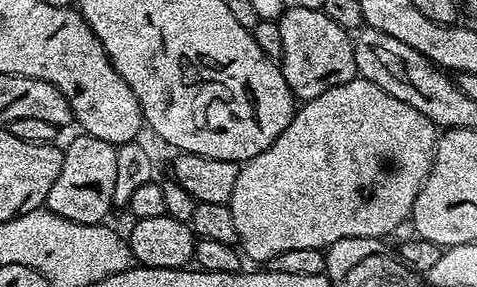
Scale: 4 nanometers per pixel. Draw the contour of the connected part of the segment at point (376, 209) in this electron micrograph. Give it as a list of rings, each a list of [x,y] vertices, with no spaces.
[[[363,78],[351,80],[342,86],[334,86],[334,90],[326,90],[326,94],[318,94],[318,98],[303,101],[297,107],[296,115],[286,126],[286,130],[278,134],[275,142],[266,150],[262,150],[262,154],[240,164],[238,183],[234,186],[230,207],[234,214],[236,239],[243,255],[247,259],[249,256],[252,260],[267,262],[273,260],[278,254],[286,254],[286,250],[306,250],[307,248],[327,250],[331,244],[342,238],[391,237],[394,226],[398,226],[398,222],[407,220],[412,215],[414,198],[418,198],[418,190],[422,190],[432,169],[437,139],[438,129],[430,122],[430,118],[426,118],[426,114],[418,114],[414,106],[406,106],[406,102],[398,102],[398,98],[386,94],[382,86],[374,86],[374,82]]]

